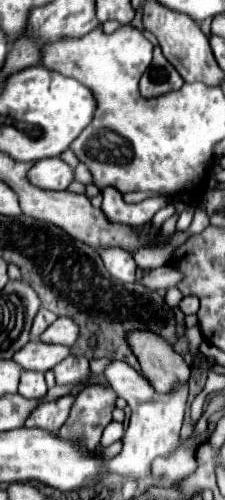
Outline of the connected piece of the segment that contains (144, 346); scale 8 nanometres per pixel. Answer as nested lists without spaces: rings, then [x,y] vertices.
[[[128,332],[128,346],[132,346],[144,376],[158,392],[170,392],[176,382],[190,378],[190,366],[162,336],[154,332]]]

